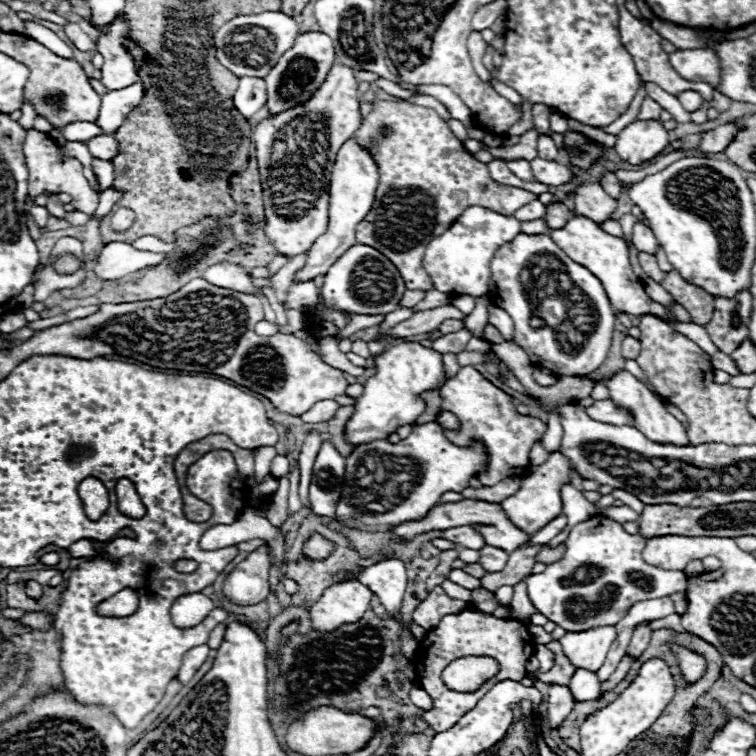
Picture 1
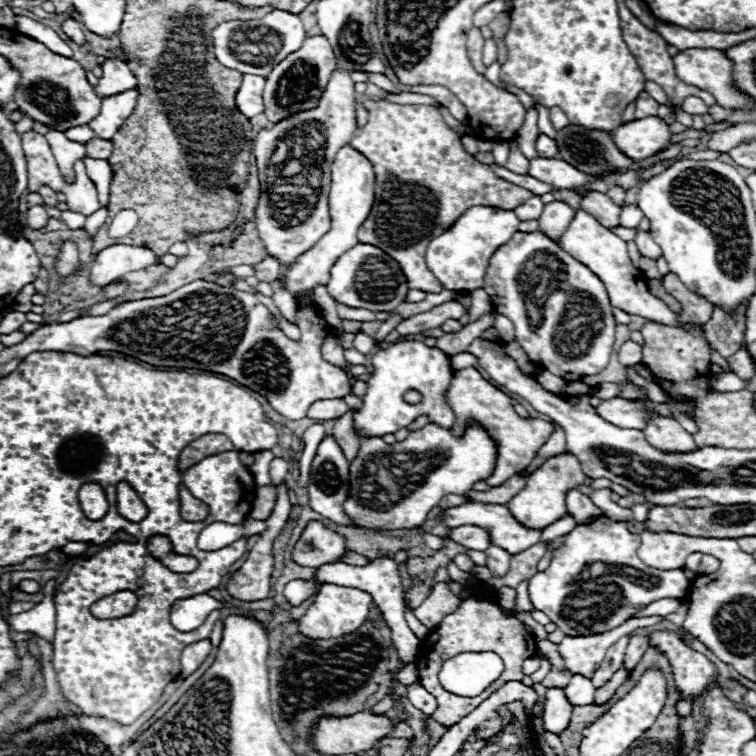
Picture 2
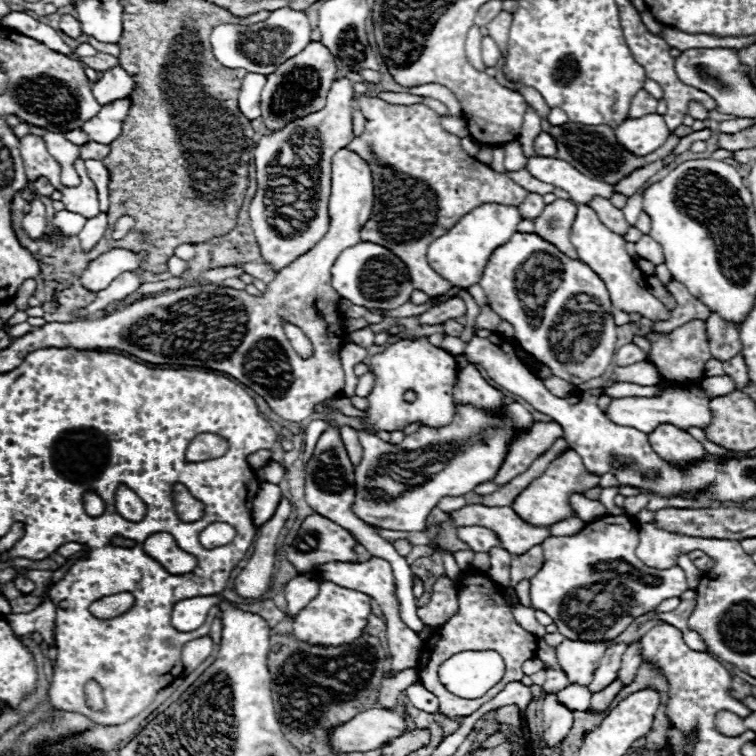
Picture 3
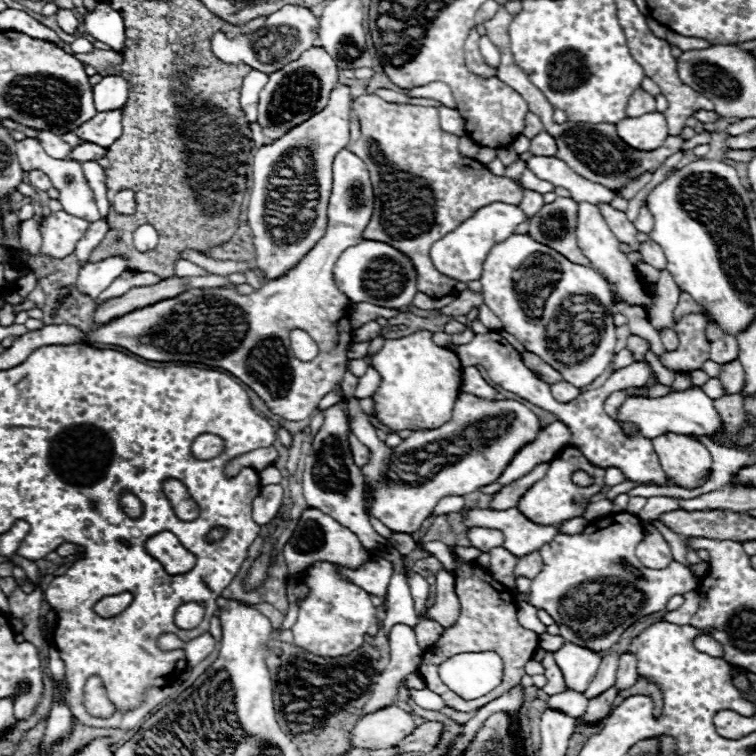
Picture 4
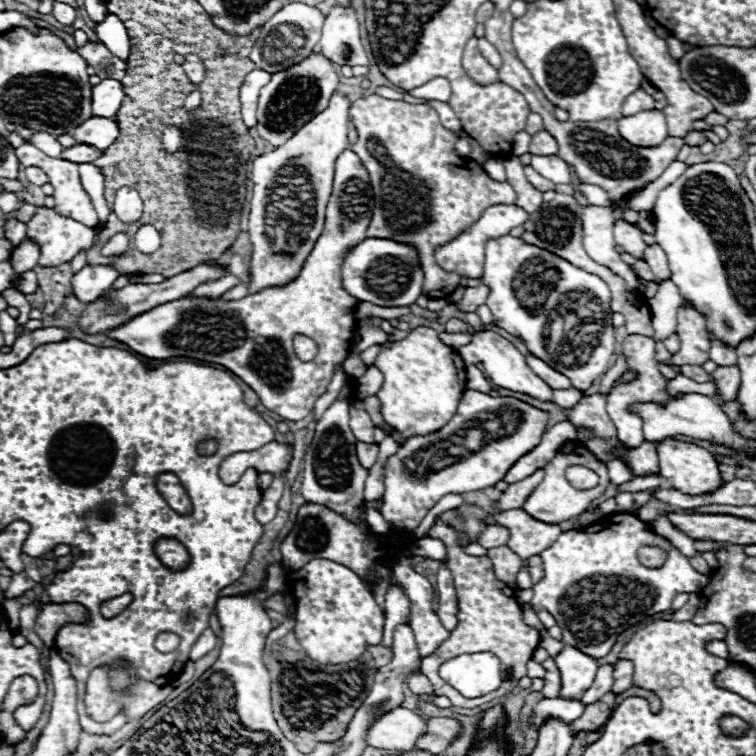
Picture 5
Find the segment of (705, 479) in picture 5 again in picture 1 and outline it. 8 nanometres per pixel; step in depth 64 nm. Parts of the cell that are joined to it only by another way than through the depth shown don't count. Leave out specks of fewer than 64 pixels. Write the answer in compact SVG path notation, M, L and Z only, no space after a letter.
M620 370L616 372L610 380L600 380L608 392L610 392L610 400L614 400L618 404L618 408L626 408L632 416L634 416L634 426L652 442L668 442L668 444L678 444L684 446L688 444L686 438L686 430L684 426L666 410L666 404L660 402L660 398L648 390L648 386L644 382L640 382L634 374L630 374L628 370Z

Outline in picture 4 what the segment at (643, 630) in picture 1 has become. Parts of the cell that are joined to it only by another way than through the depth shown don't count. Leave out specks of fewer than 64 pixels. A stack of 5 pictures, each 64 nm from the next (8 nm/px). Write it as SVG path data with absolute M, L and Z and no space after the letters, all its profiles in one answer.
M626 652L620 656L620 664L618 664L618 672L616 672L616 686L618 690L630 688L632 684L636 684L638 678L638 660L632 652Z

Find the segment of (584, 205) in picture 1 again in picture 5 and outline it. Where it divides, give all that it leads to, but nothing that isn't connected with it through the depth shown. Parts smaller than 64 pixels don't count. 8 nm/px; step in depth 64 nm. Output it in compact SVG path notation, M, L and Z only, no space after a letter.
M618 218L614 222L614 238L616 238L616 244L624 246L624 250L628 254L632 254L636 258L644 258L646 244L642 240L642 232L634 224L626 222L624 218Z

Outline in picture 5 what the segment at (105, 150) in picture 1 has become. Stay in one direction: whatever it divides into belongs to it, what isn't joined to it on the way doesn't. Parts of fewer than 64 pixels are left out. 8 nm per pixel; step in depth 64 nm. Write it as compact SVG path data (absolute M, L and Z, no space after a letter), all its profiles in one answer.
M76 144L76 146L68 148L68 150L64 150L60 158L66 158L66 160L76 162L76 164L82 164L82 162L92 162L98 156L102 156L102 152L98 152L98 148L90 148L90 146L84 146L84 144Z

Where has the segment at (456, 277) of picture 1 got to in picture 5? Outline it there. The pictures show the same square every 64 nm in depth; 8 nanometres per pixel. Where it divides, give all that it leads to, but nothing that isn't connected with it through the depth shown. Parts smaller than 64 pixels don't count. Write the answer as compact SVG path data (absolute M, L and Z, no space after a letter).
M494 204L494 206L486 208L486 212L482 212L482 216L468 230L464 230L454 240L438 246L436 260L438 260L440 268L446 268L446 272L458 272L458 276L462 276L462 278L480 278L484 272L486 242L492 238L498 238L498 236L506 236L512 228L524 224L526 220L528 220L528 214L522 208L518 208L516 204Z

